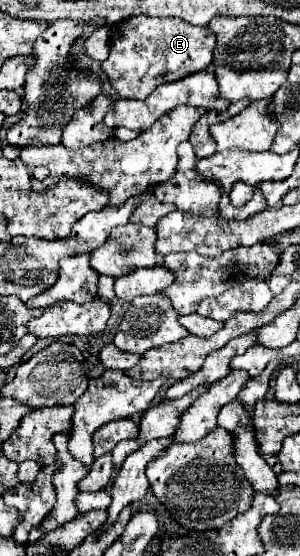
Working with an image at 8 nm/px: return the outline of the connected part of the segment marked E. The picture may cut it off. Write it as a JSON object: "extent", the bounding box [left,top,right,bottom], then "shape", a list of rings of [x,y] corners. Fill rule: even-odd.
{"extent":[101,16,215,98],"shape":[[[135,16],[109,30],[109,58],[101,62],[111,86],[121,98],[147,98],[159,84],[181,80],[205,70],[213,60],[215,36],[209,28],[191,26],[179,18]]]}

